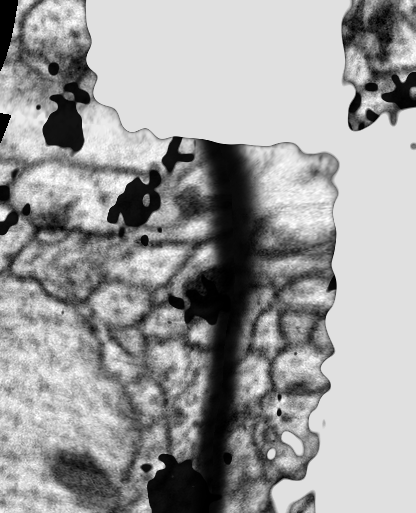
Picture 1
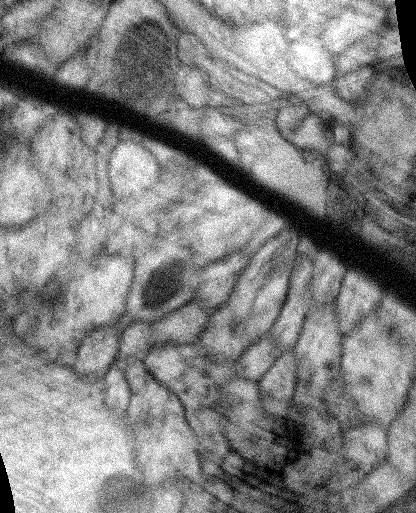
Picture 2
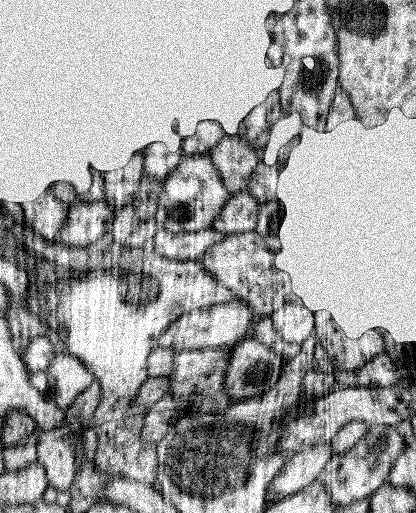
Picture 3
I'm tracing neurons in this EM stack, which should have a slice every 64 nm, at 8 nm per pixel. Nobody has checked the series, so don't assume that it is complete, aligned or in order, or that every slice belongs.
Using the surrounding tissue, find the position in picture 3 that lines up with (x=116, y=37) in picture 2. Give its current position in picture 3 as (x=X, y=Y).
(x=225, y=497)

